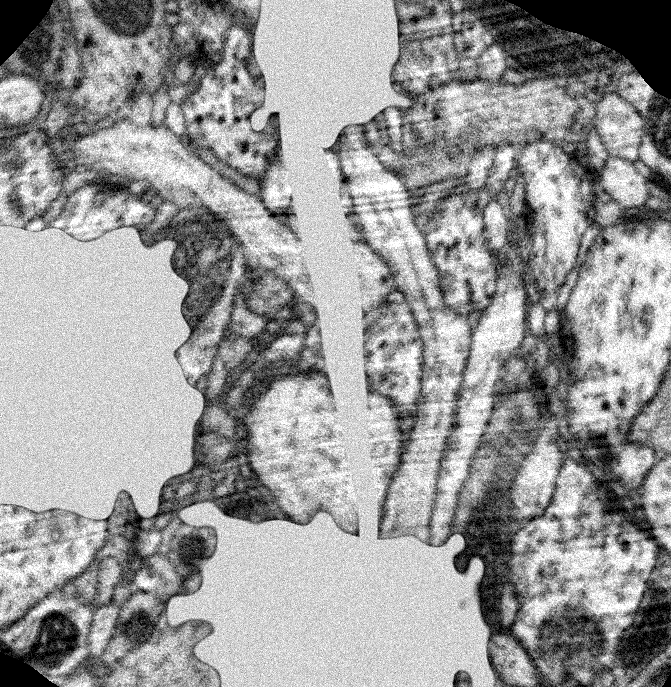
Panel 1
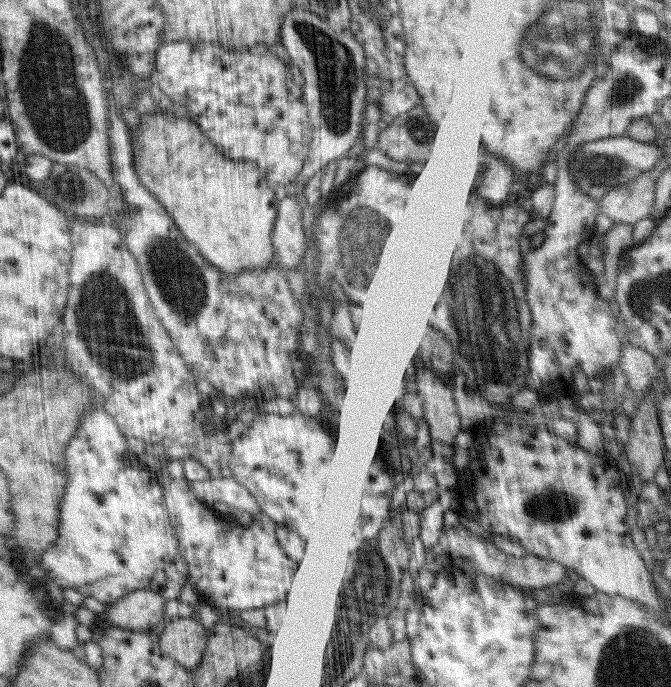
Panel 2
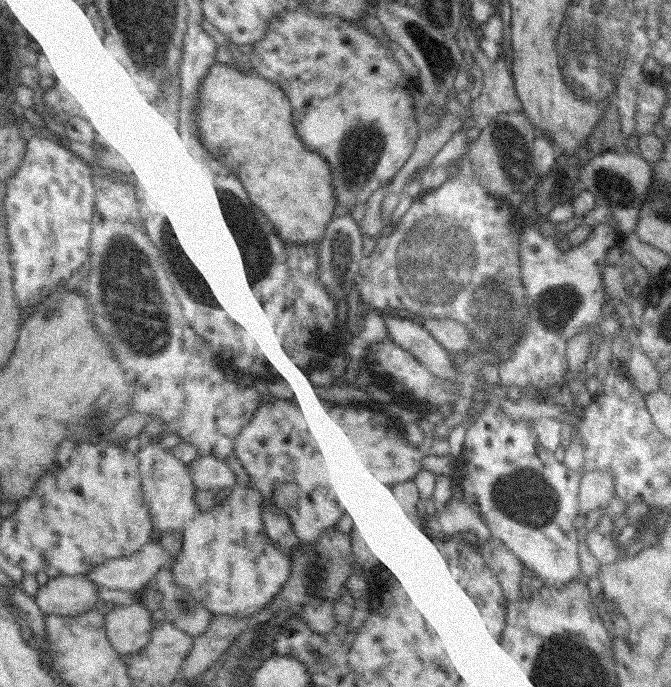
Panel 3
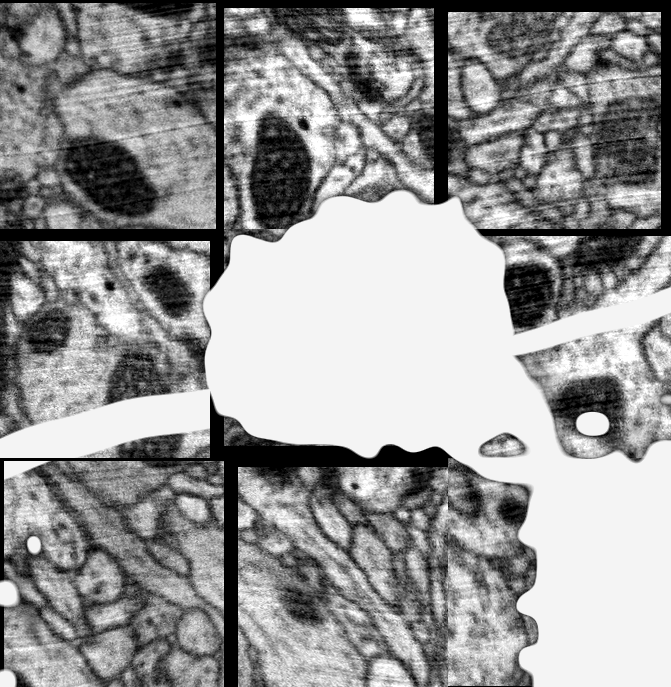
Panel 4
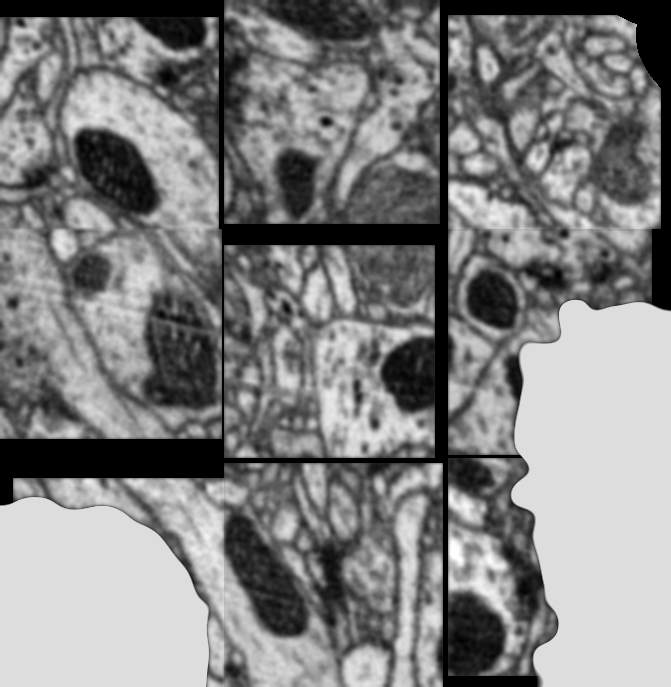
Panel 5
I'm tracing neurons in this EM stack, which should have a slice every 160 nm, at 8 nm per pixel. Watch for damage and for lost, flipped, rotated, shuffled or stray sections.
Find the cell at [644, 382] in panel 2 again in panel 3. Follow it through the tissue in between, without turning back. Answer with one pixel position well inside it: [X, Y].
[644, 374]

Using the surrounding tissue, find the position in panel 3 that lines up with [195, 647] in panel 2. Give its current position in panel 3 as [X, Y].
[143, 642]

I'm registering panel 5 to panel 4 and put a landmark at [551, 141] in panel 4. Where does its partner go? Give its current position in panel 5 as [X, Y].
[549, 158]

